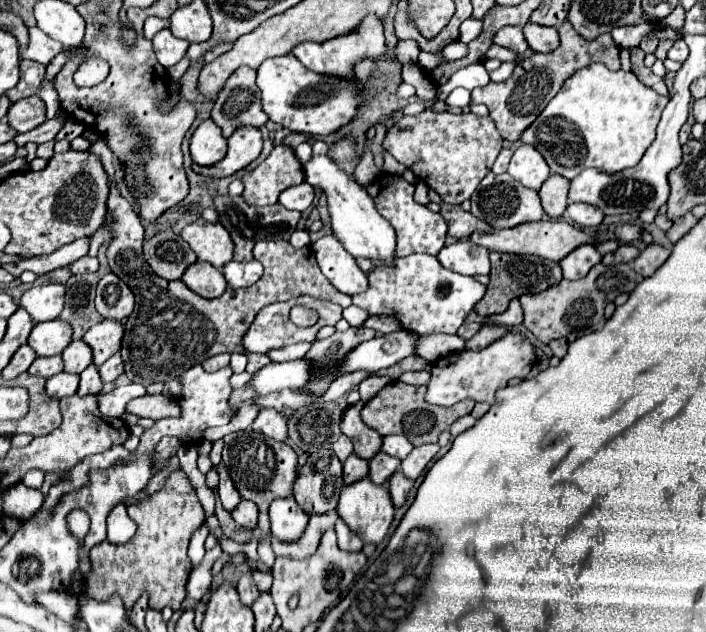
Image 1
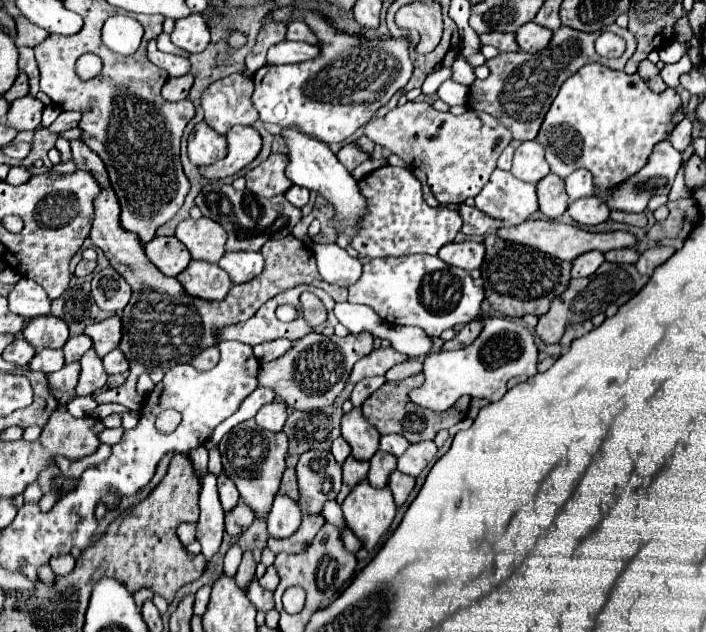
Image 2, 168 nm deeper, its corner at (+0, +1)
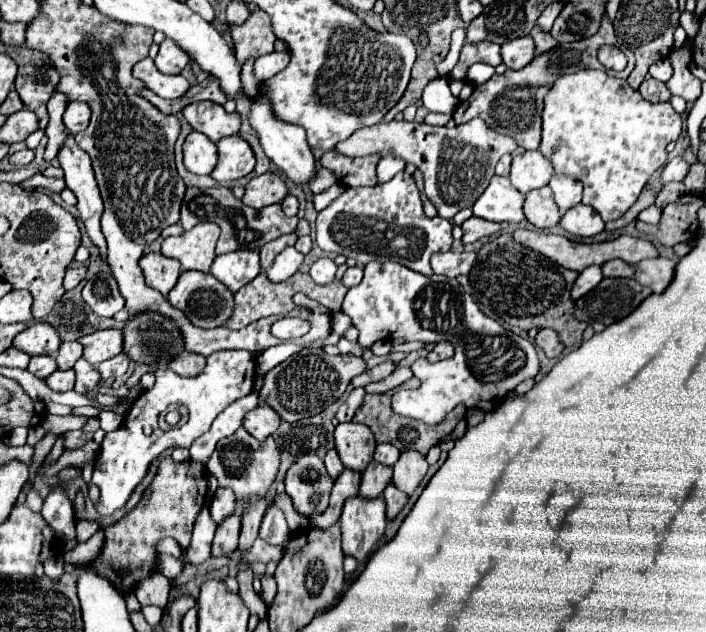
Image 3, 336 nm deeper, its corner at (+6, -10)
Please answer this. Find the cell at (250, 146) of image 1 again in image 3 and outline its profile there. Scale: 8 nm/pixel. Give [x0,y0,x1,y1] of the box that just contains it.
[210,135,256,183]

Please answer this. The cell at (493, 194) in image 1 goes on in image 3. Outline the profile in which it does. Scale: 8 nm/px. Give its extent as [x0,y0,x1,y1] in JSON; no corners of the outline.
[474,175,524,223]

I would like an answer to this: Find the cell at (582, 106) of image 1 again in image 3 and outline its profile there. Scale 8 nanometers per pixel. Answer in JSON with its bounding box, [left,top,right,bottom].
[540,69,682,221]

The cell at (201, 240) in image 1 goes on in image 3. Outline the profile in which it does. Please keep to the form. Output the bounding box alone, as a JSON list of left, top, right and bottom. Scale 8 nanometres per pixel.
[162,223,220,273]

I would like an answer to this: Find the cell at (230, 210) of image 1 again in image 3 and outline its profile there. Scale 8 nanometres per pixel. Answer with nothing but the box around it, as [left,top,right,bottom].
[182,187,298,255]

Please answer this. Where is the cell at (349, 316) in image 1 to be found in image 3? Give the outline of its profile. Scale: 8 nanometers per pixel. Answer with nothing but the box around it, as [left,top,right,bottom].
[332,311,352,335]

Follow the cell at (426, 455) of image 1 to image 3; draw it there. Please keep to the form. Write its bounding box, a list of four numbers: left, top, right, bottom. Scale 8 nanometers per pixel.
[392,451,428,495]

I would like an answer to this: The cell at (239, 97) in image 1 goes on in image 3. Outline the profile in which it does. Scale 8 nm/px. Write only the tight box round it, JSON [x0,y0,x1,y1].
[182,101,242,143]

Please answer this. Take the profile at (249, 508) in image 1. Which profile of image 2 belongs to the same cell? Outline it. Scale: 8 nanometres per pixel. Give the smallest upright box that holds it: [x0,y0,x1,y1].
[226,502,254,536]

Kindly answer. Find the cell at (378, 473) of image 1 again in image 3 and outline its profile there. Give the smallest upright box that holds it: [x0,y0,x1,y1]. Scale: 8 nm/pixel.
[360,461,392,499]

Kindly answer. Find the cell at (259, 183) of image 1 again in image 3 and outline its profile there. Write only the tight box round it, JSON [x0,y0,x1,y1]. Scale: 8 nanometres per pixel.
[242,171,288,209]

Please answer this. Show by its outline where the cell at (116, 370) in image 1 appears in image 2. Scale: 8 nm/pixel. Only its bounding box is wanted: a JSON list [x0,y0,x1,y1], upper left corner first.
[102,348,128,374]

